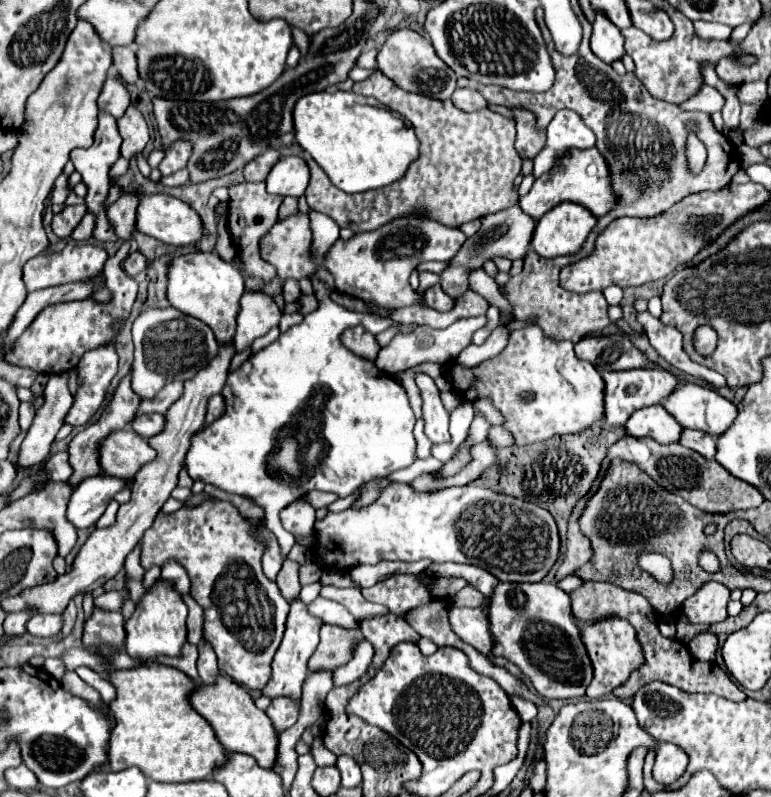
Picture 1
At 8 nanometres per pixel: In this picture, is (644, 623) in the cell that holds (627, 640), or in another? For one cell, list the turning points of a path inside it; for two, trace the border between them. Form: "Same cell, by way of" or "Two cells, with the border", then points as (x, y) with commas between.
Two cells, with the border (593, 622), (608, 616), (617, 616), (628, 620), (636, 629), (636, 634), (643, 648), (645, 662), (640, 669), (630, 674), (628, 680)

